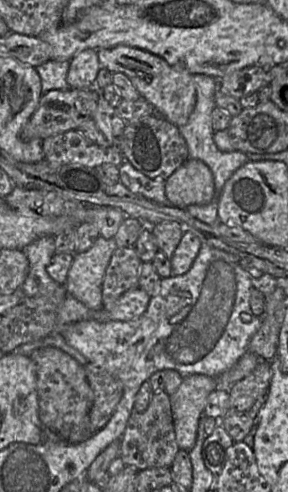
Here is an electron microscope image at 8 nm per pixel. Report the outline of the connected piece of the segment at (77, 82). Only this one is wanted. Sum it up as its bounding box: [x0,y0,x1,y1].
[67,49,101,89]

